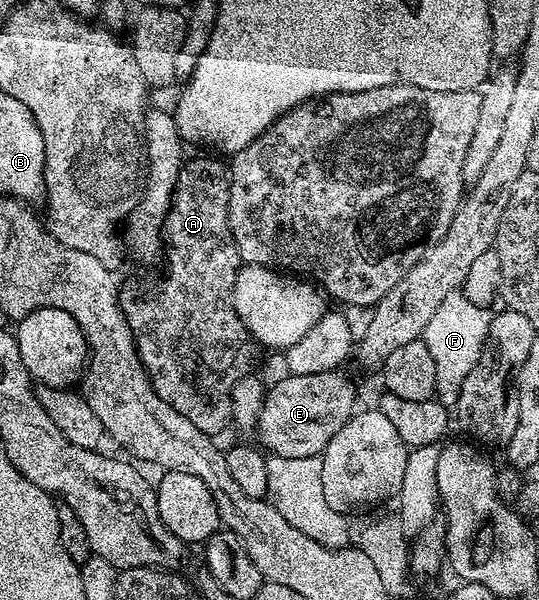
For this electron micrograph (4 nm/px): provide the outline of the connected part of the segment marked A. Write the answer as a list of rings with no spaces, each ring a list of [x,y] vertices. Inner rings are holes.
[[[188,157],[186,161],[184,161],[182,168],[179,169],[177,184],[171,197],[171,207],[167,213],[167,219],[163,221],[163,232],[161,235],[161,242],[165,247],[165,254],[167,250],[167,275],[160,280],[159,287],[157,287],[156,290],[146,290],[143,286],[124,285],[119,291],[119,306],[123,309],[125,320],[133,332],[135,347],[141,356],[141,364],[145,368],[145,372],[157,392],[157,396],[161,400],[168,402],[170,406],[180,407],[183,415],[189,420],[193,420],[193,424],[197,424],[197,428],[201,428],[201,432],[212,436],[219,436],[219,433],[226,428],[227,422],[229,426],[229,419],[231,418],[231,390],[237,384],[237,380],[243,378],[243,375],[252,373],[254,366],[251,365],[255,362],[257,343],[245,328],[241,316],[237,316],[235,305],[233,304],[233,288],[235,287],[235,277],[239,274],[241,259],[239,257],[239,250],[235,247],[231,229],[229,228],[229,170],[224,163],[222,166],[222,164],[218,162],[218,160],[220,161],[218,157],[207,157],[211,158]]]

